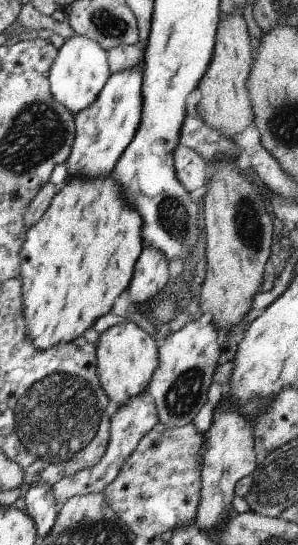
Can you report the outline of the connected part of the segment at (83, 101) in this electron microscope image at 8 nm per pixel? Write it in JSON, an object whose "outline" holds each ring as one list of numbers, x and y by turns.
{"outline":[[79,36,65,40,65,44,57,60,50,70,50,91,57,102,61,102,66,109,75,113,89,108,96,100,102,90,108,84,109,75,113,75,110,63,107,63,107,53,94,38]]}

